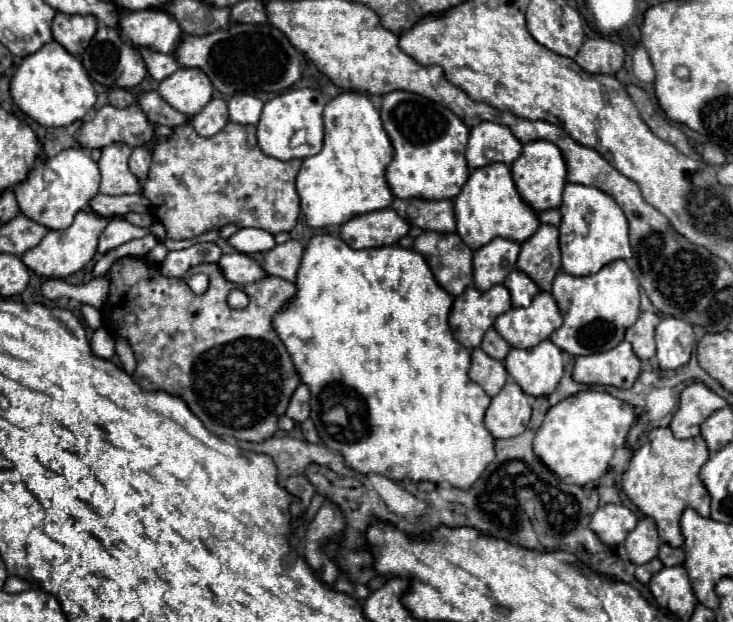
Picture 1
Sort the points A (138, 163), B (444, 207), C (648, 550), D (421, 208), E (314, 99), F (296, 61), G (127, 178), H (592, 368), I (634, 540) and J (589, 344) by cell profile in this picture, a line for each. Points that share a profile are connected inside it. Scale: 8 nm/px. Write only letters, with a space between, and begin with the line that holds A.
A
B D
C I
E
F
G
H
J

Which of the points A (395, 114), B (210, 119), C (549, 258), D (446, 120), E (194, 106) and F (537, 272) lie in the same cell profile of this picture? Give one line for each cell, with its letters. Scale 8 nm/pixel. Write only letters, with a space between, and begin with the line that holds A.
A D
B
C F
E

